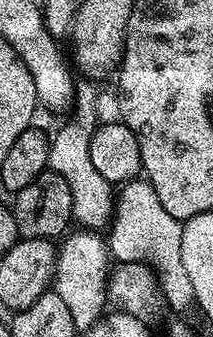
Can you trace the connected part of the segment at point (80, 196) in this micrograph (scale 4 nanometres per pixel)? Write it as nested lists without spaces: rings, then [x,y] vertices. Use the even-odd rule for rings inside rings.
[[[80,84],[76,87],[74,115],[76,116],[56,134],[53,133],[50,144],[48,167],[62,176],[70,188],[73,221],[83,229],[98,232],[105,229],[114,213],[114,190],[112,184],[99,175],[98,170],[90,161],[89,142],[96,131],[96,90],[92,84]]]

